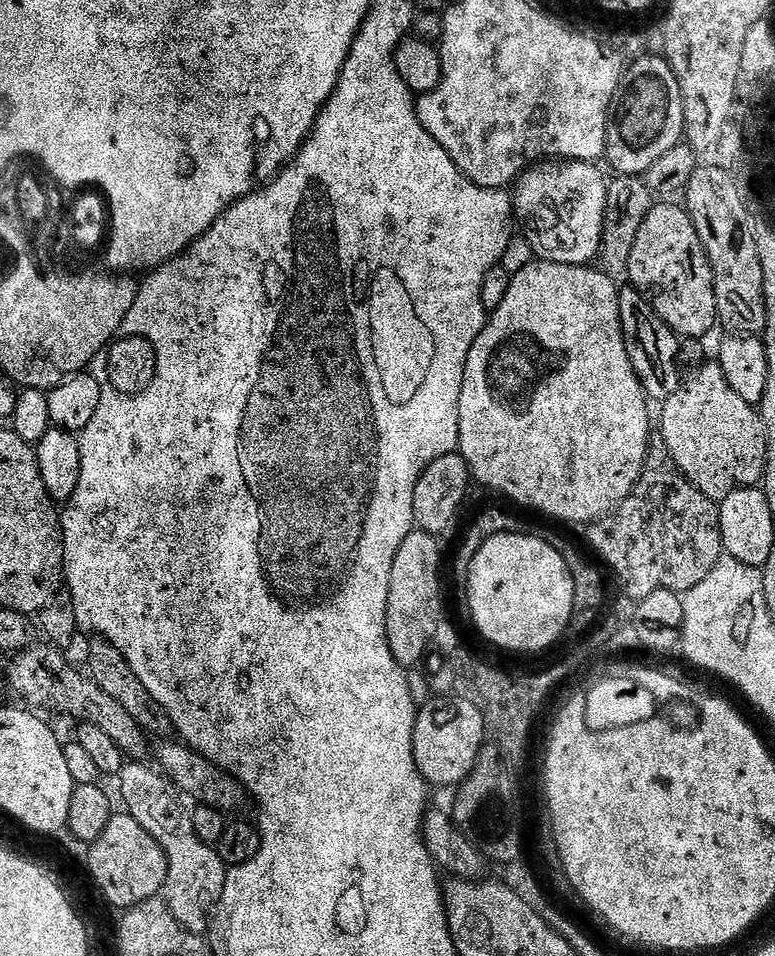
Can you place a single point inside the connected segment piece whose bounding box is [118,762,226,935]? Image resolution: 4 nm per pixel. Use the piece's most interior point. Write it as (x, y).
(195, 875)

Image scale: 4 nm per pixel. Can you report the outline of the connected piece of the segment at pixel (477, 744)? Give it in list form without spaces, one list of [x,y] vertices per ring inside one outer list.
[[[436,698],[433,704],[419,705],[412,731],[412,757],[420,776],[429,785],[459,786],[476,765],[477,756],[485,739],[482,714],[473,711],[465,700]]]

